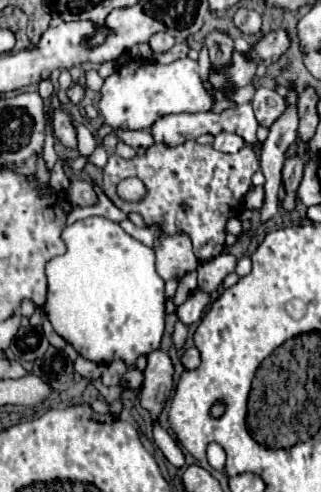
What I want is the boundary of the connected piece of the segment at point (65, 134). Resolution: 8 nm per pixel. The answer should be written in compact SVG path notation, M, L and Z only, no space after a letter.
M55 107L55 111L53 111L53 133L55 133L55 137L59 137L59 141L65 147L77 147L77 137L75 137L71 119L59 107Z

